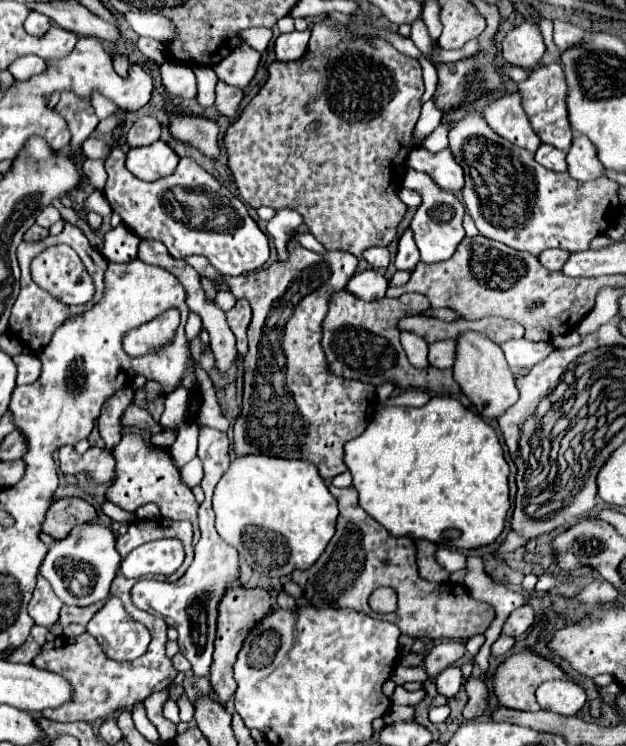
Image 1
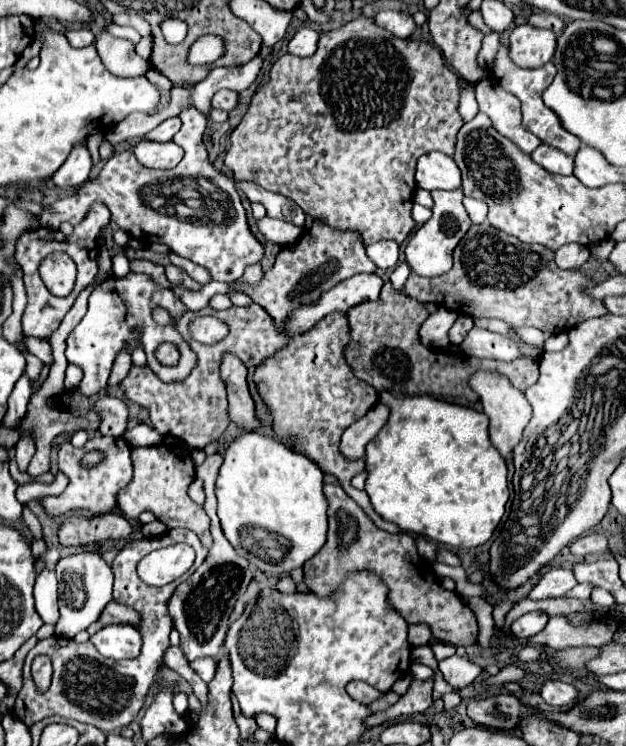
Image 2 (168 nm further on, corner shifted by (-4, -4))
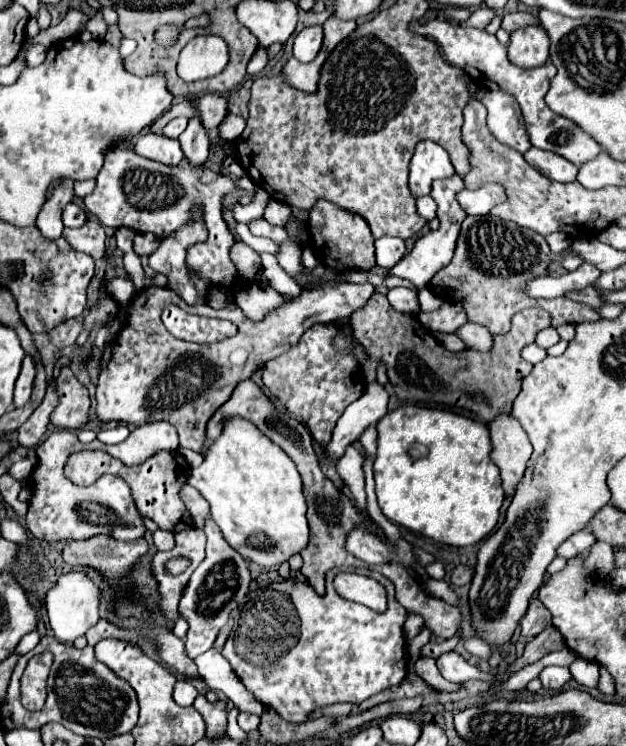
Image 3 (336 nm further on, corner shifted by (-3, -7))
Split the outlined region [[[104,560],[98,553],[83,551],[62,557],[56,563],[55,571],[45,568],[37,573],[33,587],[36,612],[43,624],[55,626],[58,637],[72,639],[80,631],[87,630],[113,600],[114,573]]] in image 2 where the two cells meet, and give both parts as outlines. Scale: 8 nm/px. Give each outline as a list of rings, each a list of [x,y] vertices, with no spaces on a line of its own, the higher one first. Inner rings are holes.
[[[83,551],[74,555],[68,554],[56,563],[60,620],[55,625],[55,635],[58,637],[72,639],[80,631],[87,630],[91,623],[98,620],[108,602],[113,600],[114,573],[104,560],[98,553]]]
[[[46,568],[37,573],[33,587],[36,612],[43,624],[55,626],[60,620],[58,582],[54,570]]]

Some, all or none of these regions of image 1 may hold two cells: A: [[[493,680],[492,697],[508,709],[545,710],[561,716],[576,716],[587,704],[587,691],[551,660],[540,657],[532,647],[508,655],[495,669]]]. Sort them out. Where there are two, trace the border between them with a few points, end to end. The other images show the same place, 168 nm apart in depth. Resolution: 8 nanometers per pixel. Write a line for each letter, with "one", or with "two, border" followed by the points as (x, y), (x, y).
A: two, border (568, 677), (546, 680), (537, 688), (534, 693), (537, 703), (543, 709)

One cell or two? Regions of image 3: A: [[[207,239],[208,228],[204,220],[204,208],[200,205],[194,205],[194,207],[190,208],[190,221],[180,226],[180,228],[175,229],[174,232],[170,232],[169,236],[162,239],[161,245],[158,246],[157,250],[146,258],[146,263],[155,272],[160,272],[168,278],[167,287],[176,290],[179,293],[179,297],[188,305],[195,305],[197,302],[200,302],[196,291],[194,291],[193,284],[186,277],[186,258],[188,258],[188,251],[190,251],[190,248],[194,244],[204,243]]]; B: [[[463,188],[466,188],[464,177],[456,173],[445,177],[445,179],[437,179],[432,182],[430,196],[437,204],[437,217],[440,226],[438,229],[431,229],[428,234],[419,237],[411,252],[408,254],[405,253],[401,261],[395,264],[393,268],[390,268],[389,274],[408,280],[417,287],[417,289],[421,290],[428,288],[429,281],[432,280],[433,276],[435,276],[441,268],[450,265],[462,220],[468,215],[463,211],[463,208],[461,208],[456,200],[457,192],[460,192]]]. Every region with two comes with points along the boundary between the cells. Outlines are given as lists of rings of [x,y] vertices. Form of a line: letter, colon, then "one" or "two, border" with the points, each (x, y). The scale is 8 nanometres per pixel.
A: one
B: one

